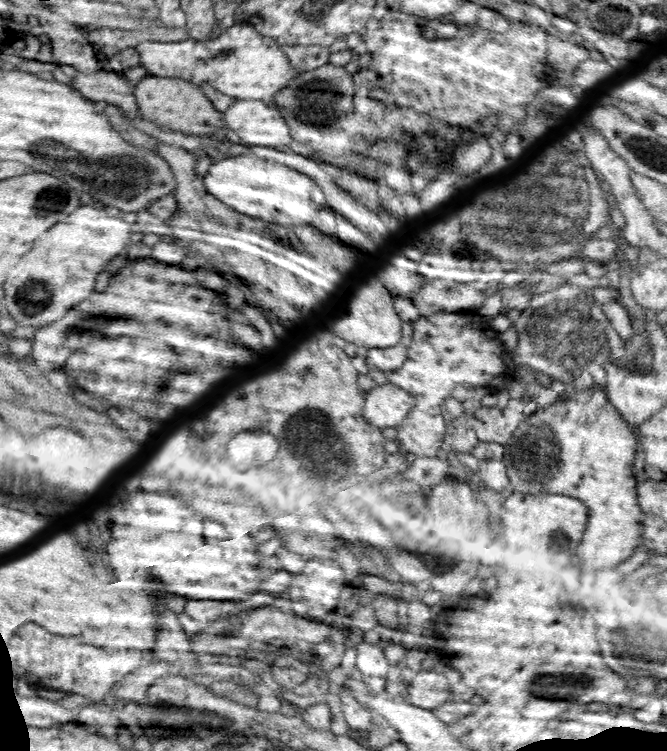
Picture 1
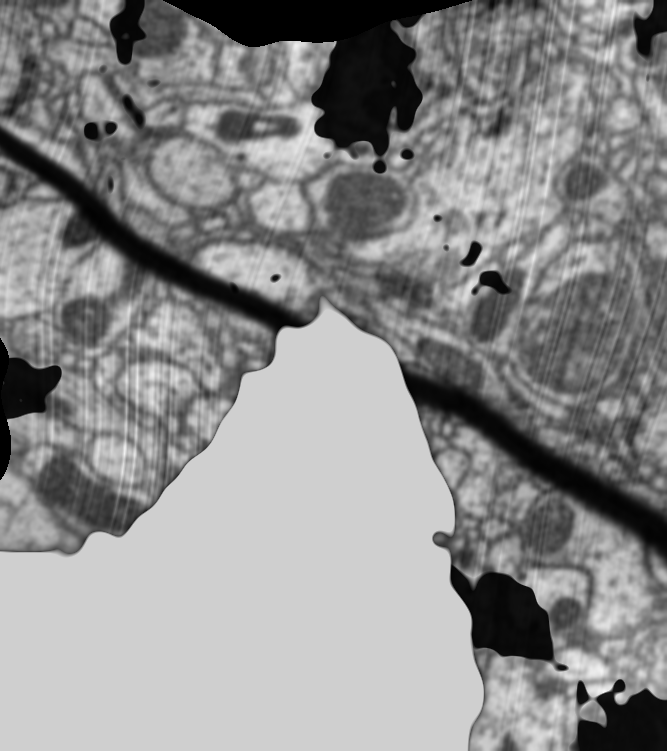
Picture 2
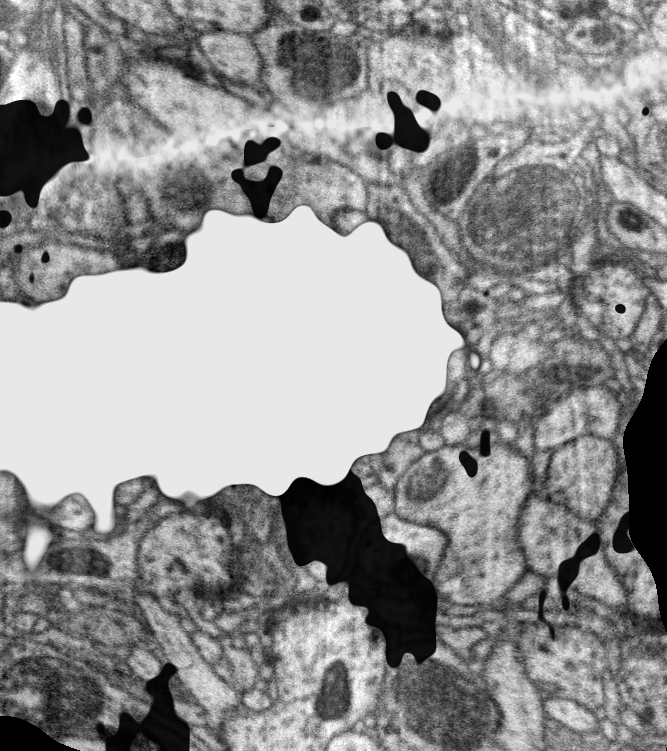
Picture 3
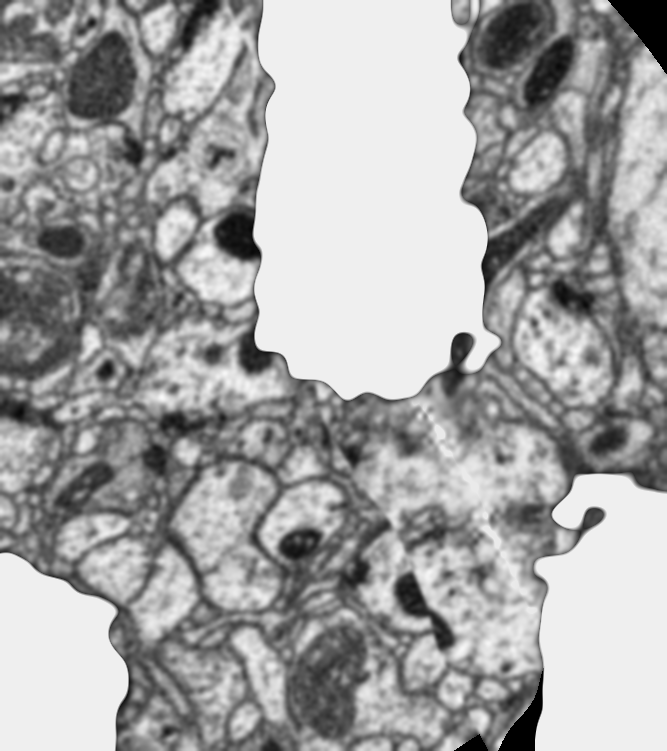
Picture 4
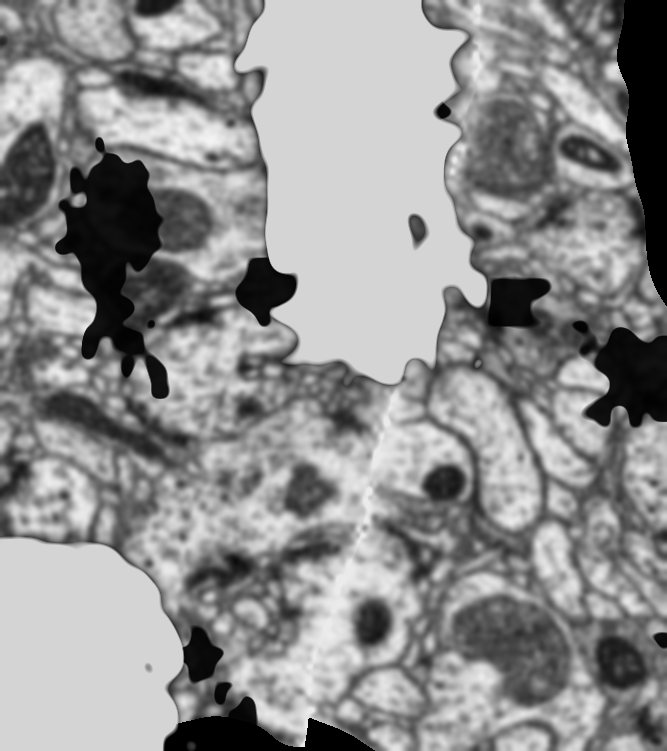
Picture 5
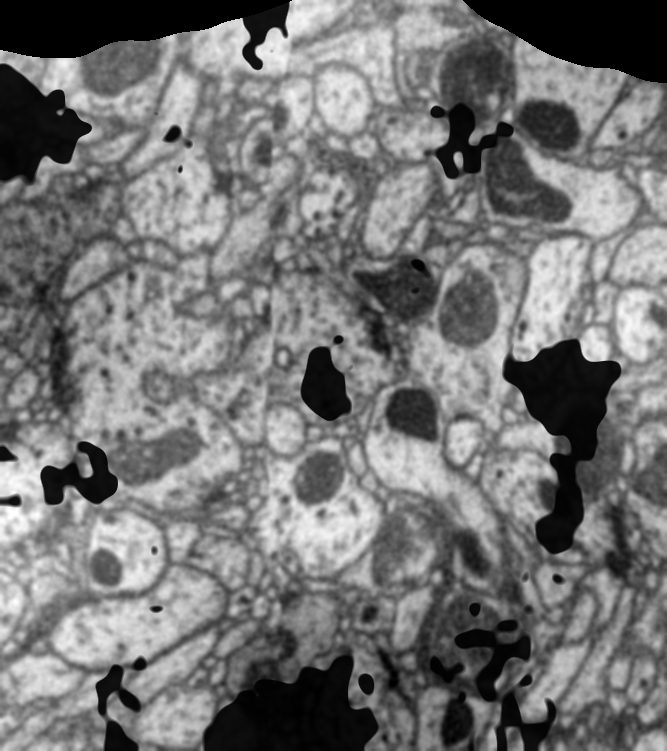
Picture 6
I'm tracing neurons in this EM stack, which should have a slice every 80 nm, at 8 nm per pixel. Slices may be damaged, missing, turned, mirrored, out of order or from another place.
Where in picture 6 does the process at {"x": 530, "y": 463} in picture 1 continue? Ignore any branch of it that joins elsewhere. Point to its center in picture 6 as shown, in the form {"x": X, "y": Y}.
{"x": 111, "y": 632}

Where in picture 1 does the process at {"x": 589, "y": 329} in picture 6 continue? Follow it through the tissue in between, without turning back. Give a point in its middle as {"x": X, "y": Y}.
{"x": 258, "y": 123}

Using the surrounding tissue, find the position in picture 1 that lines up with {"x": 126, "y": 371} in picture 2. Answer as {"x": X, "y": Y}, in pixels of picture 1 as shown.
{"x": 72, "y": 347}

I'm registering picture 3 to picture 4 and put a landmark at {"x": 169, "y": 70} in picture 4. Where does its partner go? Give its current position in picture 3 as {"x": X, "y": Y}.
{"x": 239, "y": 96}

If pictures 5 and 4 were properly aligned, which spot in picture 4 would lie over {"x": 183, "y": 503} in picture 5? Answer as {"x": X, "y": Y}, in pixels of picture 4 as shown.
{"x": 472, "y": 418}

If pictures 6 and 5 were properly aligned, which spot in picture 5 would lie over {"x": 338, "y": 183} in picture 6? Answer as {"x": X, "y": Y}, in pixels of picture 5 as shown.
{"x": 35, "y": 363}

